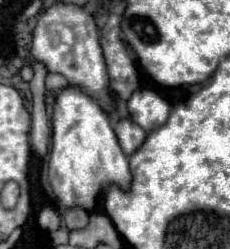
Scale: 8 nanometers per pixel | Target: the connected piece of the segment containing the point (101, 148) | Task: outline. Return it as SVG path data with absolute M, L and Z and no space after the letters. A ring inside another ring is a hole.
M65 87L59 91L53 107L53 149L49 159L49 183L59 205L93 211L97 197L109 189L109 185L119 185L129 191L131 173L129 159L123 155L115 131L109 123L109 115L83 91L75 87Z

